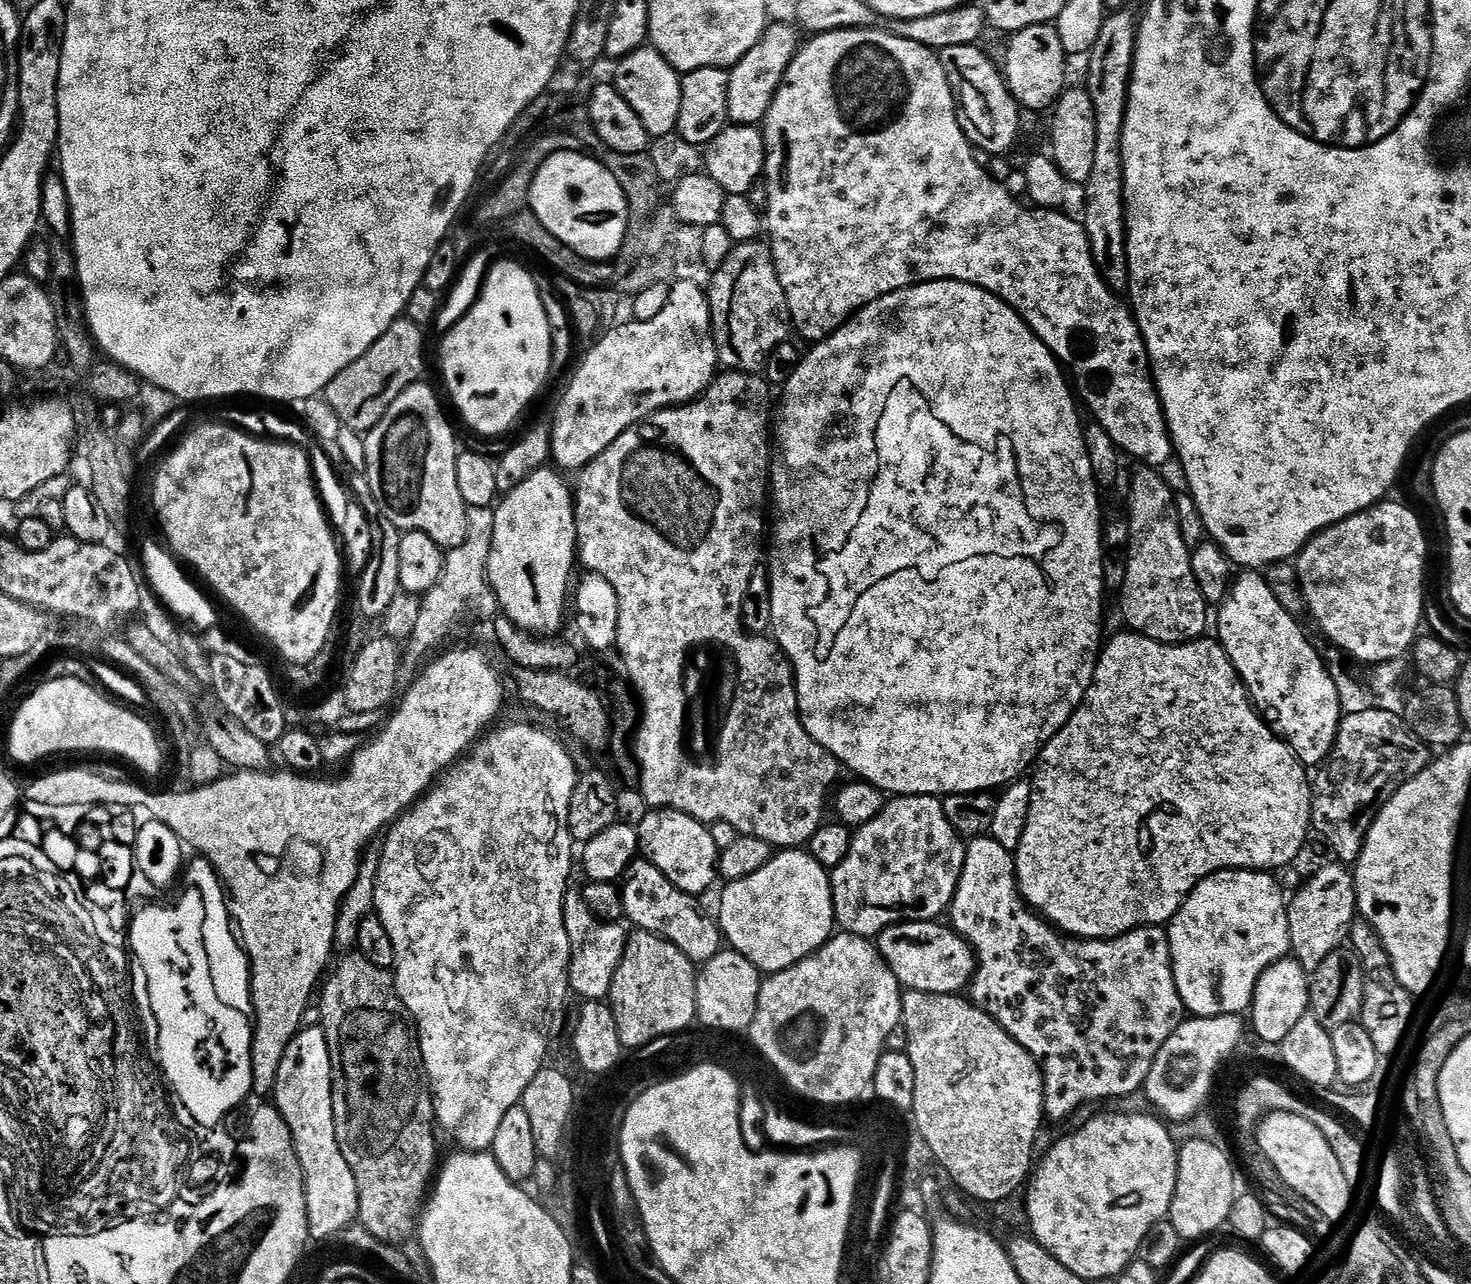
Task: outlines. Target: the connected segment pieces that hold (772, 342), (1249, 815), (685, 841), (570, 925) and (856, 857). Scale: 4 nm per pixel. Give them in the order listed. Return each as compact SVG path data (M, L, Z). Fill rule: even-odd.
M737 243L720 269L713 271L712 285L707 285L708 305L712 311L712 337L716 343L716 359L725 369L733 372L760 374L768 367L772 351L789 339L790 321L786 294L778 282L778 270L767 243Z
M1123 630L1112 641L1103 645L1100 658L1096 662L1094 670L1094 678L1088 692L1084 696L1084 700L1080 703L1080 707L1076 709L1076 713L1066 722L1066 726L1062 730L1058 730L1058 734L1054 734L1048 739L1044 749L1034 761L1034 773L1036 777L1030 780L1032 785L1032 797L1030 798L1030 806L1028 807L1028 825L1024 828L1024 833L1020 839L1020 845L1014 849L1014 859L1016 862L1016 884L1020 887L1020 894L1024 897L1025 902L1033 912L1044 917L1054 928L1059 928L1065 936L1075 936L1082 940L1109 940L1115 936L1121 936L1132 931L1133 928L1143 928L1145 926L1164 926L1171 921L1177 910L1184 905L1184 900L1197 888L1202 880L1207 876L1212 876L1216 872L1225 870L1277 870L1276 868L1284 868L1300 851L1304 848L1304 843L1310 837L1310 829L1312 826L1312 785L1310 776L1305 765L1297 760L1296 755L1292 753L1291 748L1272 731L1264 722L1263 716L1256 711L1248 694L1248 689L1244 687L1244 683L1240 681L1240 675L1236 673L1236 667L1230 662L1230 658L1226 654L1222 645L1215 639L1201 638L1199 640L1189 640L1187 644L1161 644L1159 640L1151 640L1138 632L1131 630Z
M672 809L650 810L646 818L642 818L638 831L643 859L658 866L678 890L697 898L711 890L712 883L718 880L721 849L717 848L709 825Z
M570 890L564 899L564 921L566 934L570 934L572 957L568 967L568 987L580 995L581 1001L608 1000L614 982L614 974L624 957L628 945L629 933L624 932L625 925L620 922L600 920L586 906L583 891Z
M897 796L880 813L859 825L846 858L831 869L832 901L837 925L847 935L879 937L890 926L909 920L936 920L949 911L964 869L965 841L950 826L943 803L935 796Z

